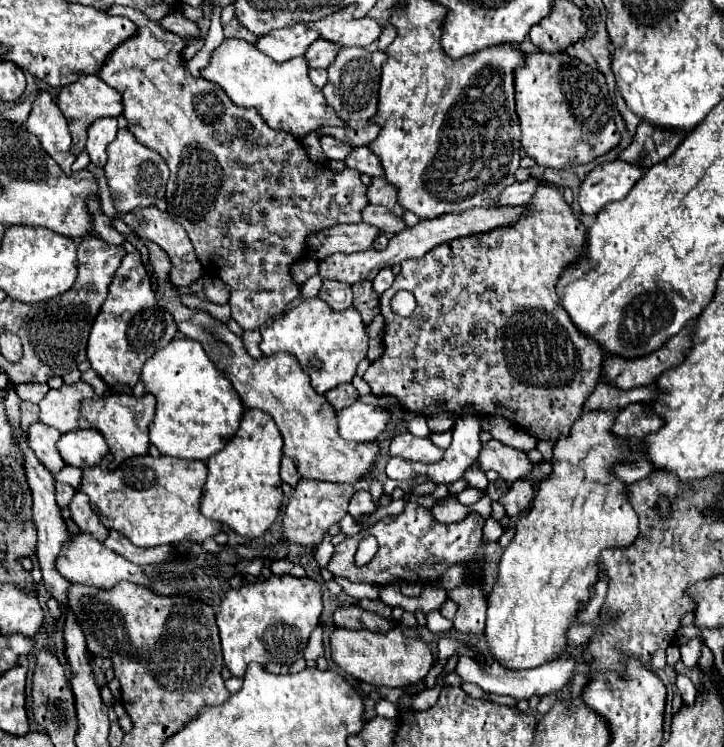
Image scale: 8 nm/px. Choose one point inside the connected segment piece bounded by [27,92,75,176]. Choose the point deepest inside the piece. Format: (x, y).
(46, 121)

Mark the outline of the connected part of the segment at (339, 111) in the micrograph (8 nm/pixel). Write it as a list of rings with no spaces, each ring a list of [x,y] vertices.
[[[341,48],[339,50],[339,56],[327,68],[329,82],[321,90],[323,90],[327,104],[345,122],[345,126],[341,128],[323,126],[319,130],[321,134],[331,134],[349,146],[367,146],[371,140],[375,140],[379,128],[371,122],[371,118],[377,112],[377,90],[379,90],[379,80],[381,80],[381,66],[385,60],[387,60],[387,54],[381,50],[377,52],[369,52],[365,48]]]

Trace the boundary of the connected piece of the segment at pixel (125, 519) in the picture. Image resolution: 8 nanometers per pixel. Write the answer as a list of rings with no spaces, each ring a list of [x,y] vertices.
[[[133,456],[119,464],[115,470],[105,470],[105,466],[97,464],[93,468],[83,470],[79,492],[91,498],[91,508],[101,518],[101,522],[127,536],[135,546],[153,548],[161,544],[175,542],[203,542],[209,536],[215,536],[221,530],[221,524],[215,520],[207,520],[199,512],[199,500],[203,492],[203,484],[207,478],[207,466],[203,460],[179,460],[169,456]]]

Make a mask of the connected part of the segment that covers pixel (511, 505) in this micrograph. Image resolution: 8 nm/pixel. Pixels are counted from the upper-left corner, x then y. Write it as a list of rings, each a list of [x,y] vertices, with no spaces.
[[[529,478],[513,482],[509,492],[505,492],[505,496],[501,500],[501,504],[505,506],[509,516],[515,516],[515,514],[519,514],[519,512],[529,508],[529,504],[531,504],[531,500],[535,496],[535,488],[533,486],[535,486],[535,482],[529,480]]]

